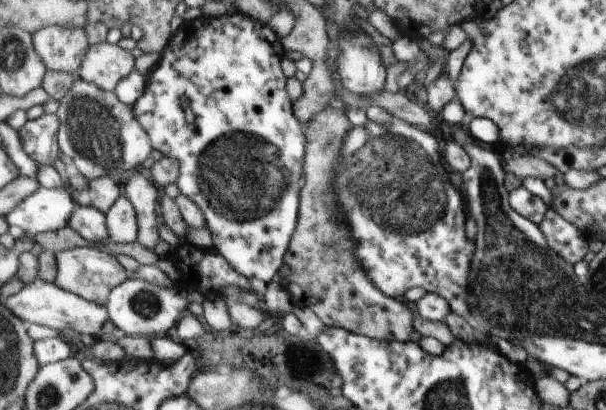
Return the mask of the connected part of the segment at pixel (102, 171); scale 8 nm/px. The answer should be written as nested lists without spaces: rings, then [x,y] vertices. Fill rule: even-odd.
[[[80,78],[74,82],[70,93],[60,100],[56,113],[60,117],[59,147],[61,153],[70,157],[79,173],[88,180],[116,175],[120,172],[130,172],[130,169],[136,169],[138,165],[142,165],[155,149],[147,129],[142,127],[140,120],[136,117],[135,108],[122,103],[115,91],[104,90],[86,79]]]

